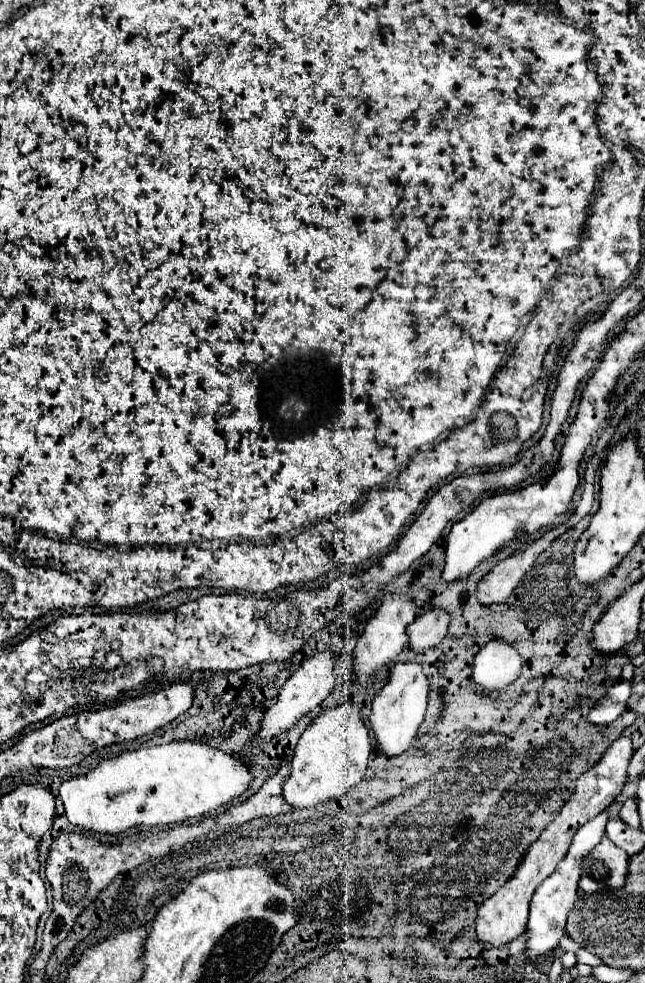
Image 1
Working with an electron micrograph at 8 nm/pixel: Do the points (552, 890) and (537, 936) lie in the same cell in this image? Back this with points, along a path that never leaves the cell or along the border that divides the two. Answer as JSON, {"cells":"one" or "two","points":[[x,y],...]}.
{"cells":"one","points":[[538,910]]}

